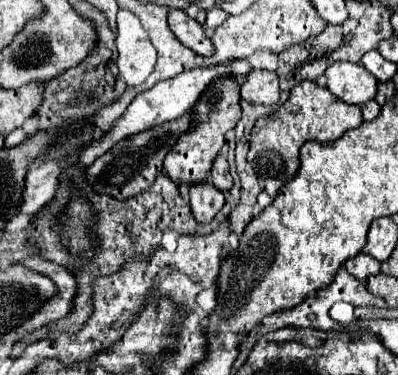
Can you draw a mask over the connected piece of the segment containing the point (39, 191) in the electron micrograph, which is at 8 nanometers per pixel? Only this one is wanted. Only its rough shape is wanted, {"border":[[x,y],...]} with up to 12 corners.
{"border":[[61,162],[31,166],[19,212],[39,212],[53,198]]}

